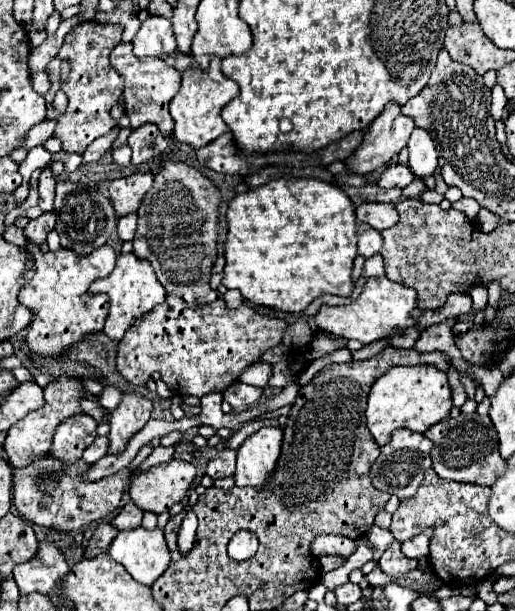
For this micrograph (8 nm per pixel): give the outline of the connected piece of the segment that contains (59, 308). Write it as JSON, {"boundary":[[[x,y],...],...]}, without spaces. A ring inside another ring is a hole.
{"boundary":[[[33,243],[27,244],[32,255],[34,255],[34,277],[30,281],[26,281],[26,285],[22,287],[18,301],[26,307],[32,309],[34,317],[32,317],[32,329],[26,335],[26,343],[30,347],[32,353],[42,355],[42,357],[58,357],[64,349],[68,349],[72,343],[80,341],[84,335],[100,331],[104,327],[104,319],[108,313],[108,297],[104,293],[100,295],[90,295],[88,287],[94,279],[106,277],[112,273],[114,265],[116,265],[116,251],[110,245],[102,245],[98,247],[94,253],[90,253],[90,257],[78,257],[78,253],[70,253],[68,249],[58,249],[58,251],[46,251],[42,253],[40,247]]]}

